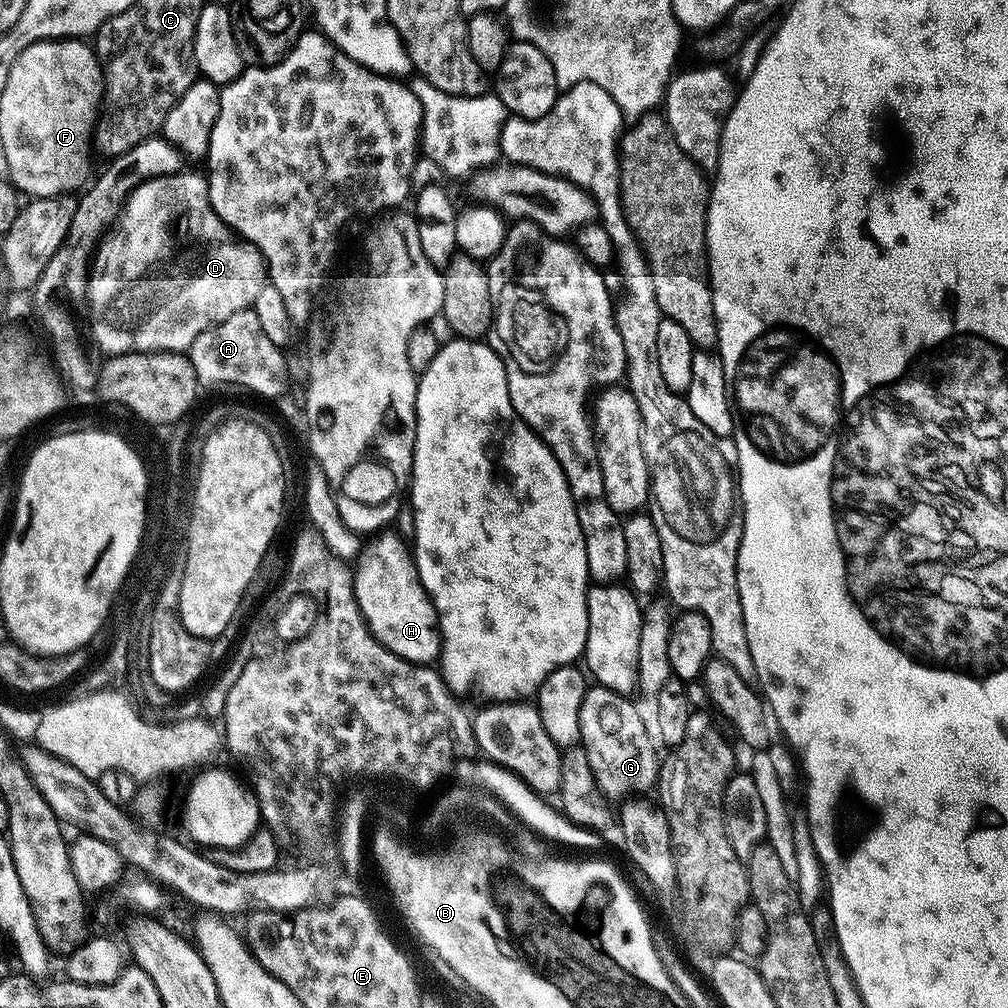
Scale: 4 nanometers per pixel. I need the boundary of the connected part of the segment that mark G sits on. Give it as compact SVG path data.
M589 686L582 698L582 710L578 714L580 738L586 750L586 758L590 758L590 766L596 772L601 792L612 802L631 794L647 793L644 792L647 788L655 789L662 767L662 761L656 757L657 745L650 735L649 725L648 728L644 725L639 710L632 702L621 692Z

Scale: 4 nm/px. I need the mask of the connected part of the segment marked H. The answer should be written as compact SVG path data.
M380 530L354 563L352 585L360 613L382 646L411 664L431 665L440 655L440 623L436 607L422 586L413 549L392 530Z

